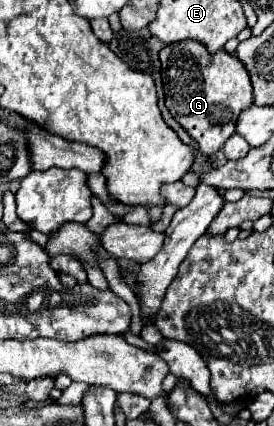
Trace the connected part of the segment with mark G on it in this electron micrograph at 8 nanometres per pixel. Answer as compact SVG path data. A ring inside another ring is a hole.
M191 39L165 45L159 59L165 105L169 113L199 143L201 153L217 153L235 133L239 113L253 103L253 89L247 69L235 55L229 55L223 49L211 55L207 47Z

